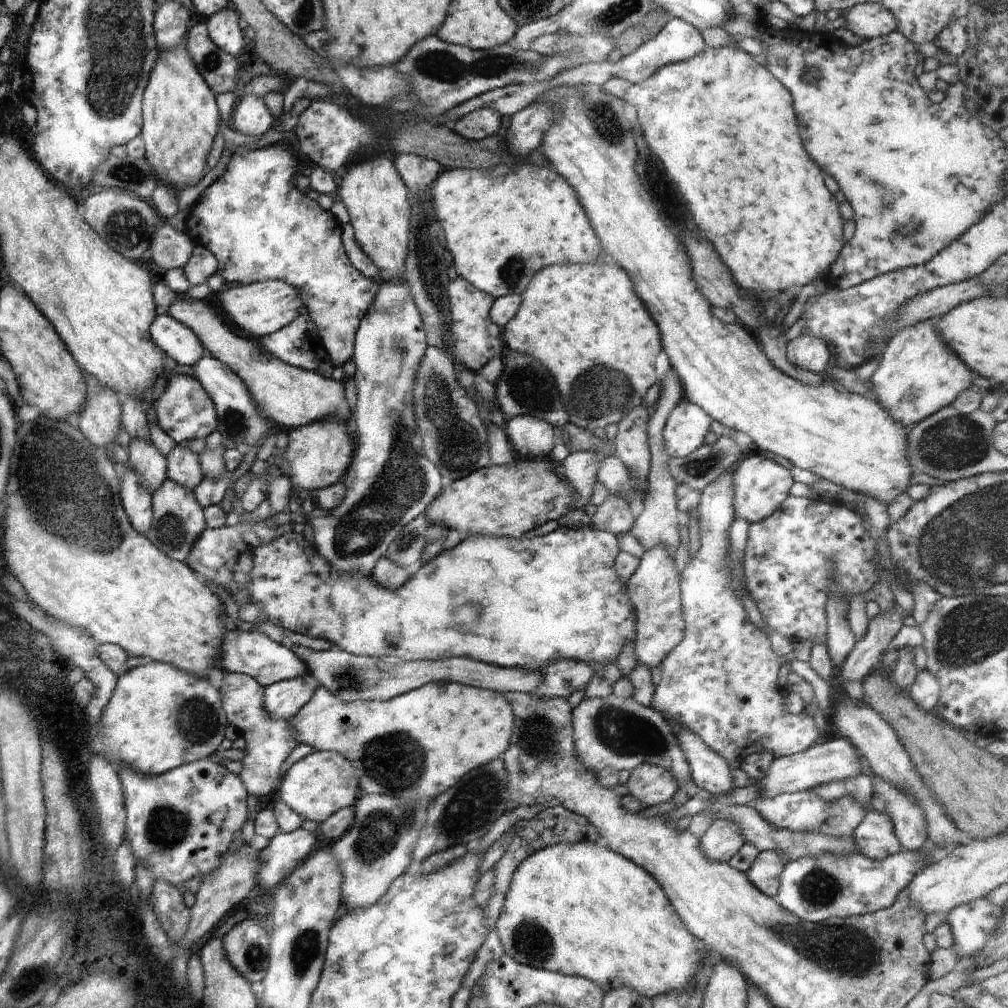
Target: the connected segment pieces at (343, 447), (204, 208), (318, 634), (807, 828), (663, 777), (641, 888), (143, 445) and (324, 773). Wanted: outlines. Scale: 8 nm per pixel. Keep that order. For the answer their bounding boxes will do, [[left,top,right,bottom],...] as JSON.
[[285,418,355,492],[183,142,381,367],[248,526,634,671],[753,790,828,832],[627,763,678,807],[495,840,700,999],[129,438,167,492],[276,751,361,823]]

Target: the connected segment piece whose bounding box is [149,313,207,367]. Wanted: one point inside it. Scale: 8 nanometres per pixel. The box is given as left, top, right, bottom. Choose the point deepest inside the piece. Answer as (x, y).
(179, 342)

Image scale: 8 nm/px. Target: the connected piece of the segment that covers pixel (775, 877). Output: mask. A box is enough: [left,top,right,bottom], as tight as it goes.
[745,850,786,897]

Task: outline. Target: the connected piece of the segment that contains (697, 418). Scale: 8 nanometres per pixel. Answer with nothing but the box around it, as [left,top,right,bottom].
[663,400,713,458]

